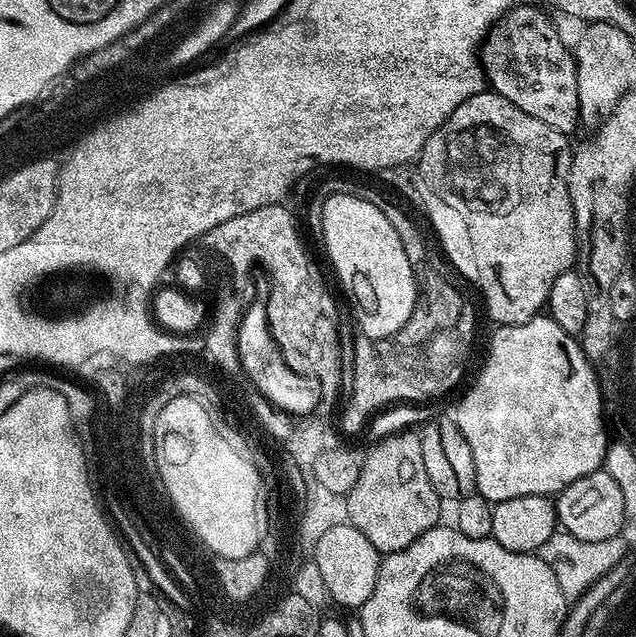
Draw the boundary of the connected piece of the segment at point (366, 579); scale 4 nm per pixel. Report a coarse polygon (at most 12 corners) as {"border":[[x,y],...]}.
{"border":[[354,525],[315,541],[328,600],[371,599],[382,554]]}

